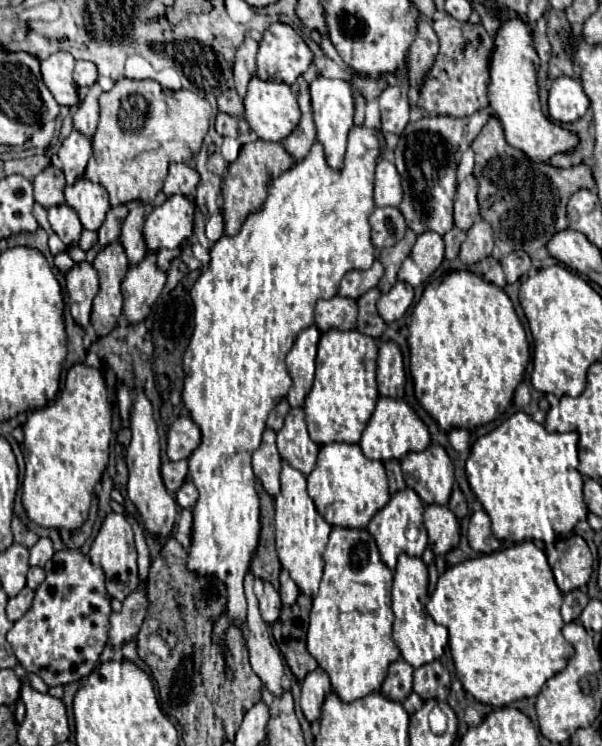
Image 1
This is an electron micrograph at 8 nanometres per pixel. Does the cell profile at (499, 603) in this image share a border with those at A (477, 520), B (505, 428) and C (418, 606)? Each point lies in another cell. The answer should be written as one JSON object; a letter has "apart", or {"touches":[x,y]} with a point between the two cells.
{"A":{"touches":[492,552]},"B":{"touches":[520,541]},"C":{"touches":[434,620]}}

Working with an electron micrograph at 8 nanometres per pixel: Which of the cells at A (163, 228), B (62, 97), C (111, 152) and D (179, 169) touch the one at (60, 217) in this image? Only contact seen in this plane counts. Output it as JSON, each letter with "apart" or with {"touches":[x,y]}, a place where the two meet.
{"A":"apart","B":"apart","C":"apart","D":"apart"}

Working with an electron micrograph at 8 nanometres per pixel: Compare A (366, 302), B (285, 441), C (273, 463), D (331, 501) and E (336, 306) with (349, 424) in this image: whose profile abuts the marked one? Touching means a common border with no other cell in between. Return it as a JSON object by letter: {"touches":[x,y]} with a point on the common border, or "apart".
{"A":{"touches":[367,335]},"B":{"touches":[307,428]},"C":"apart","D":{"touches":[339,442]},"E":{"touches":[338,330]}}

